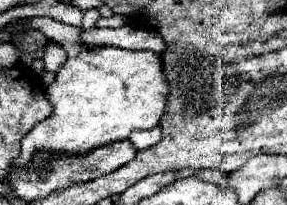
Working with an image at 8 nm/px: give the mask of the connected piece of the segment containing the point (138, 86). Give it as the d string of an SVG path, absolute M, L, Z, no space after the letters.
M32 17L28 19L28 27L60 43L68 53L68 61L58 71L56 81L46 89L54 113L22 139L22 155L16 159L16 167L24 167L38 149L86 153L106 143L128 139L134 129L152 129L160 123L170 93L160 53L84 47L78 41L80 27L64 25L50 17Z

